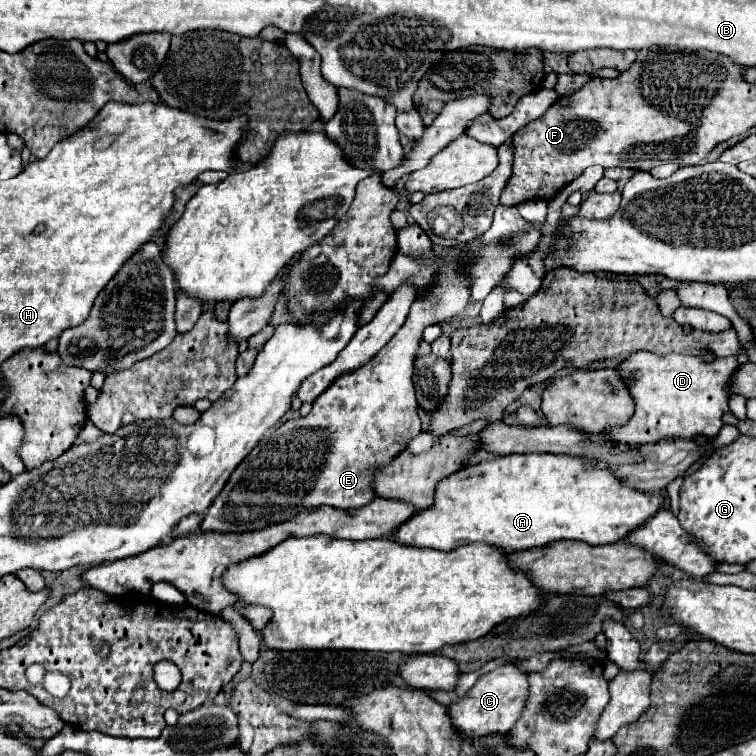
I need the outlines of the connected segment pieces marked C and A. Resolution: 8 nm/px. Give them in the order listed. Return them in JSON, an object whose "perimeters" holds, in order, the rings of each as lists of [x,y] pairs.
{"perimeters":[[[[504,663],[498,669],[482,675],[476,685],[454,705],[448,707],[452,725],[462,735],[482,737],[488,733],[506,733],[518,721],[524,703],[528,701],[528,671],[516,663]]],[[[526,453],[526,455],[504,455],[504,457],[494,457],[492,461],[482,461],[478,465],[470,465],[470,467],[462,467],[456,473],[440,479],[440,483],[436,485],[434,491],[434,503],[426,509],[416,511],[408,521],[404,521],[394,533],[394,541],[402,543],[402,545],[412,545],[412,547],[430,547],[430,549],[438,549],[438,551],[452,551],[458,549],[462,545],[470,545],[470,543],[488,543],[504,553],[510,551],[524,551],[524,549],[532,549],[532,547],[542,547],[546,543],[558,541],[558,539],[576,539],[576,541],[584,541],[588,545],[604,545],[604,543],[616,543],[620,539],[624,539],[624,535],[628,535],[628,531],[632,531],[632,527],[638,527],[640,523],[644,523],[644,519],[648,519],[648,515],[652,515],[652,511],[658,511],[662,507],[662,497],[658,493],[636,493],[628,487],[618,485],[618,481],[614,479],[614,475],[610,473],[610,469],[604,467],[596,467],[590,461],[582,459],[582,457],[570,457],[570,455],[552,455],[552,453]]]]}

